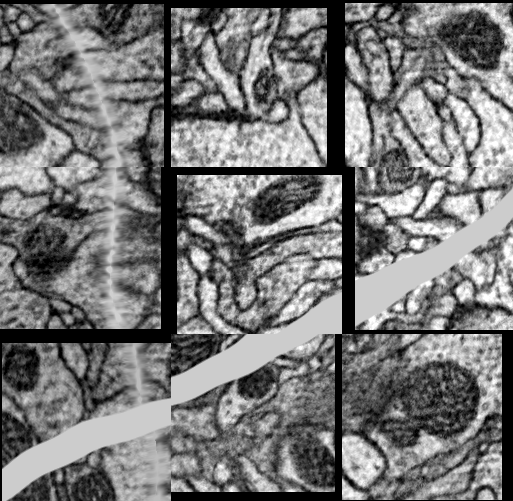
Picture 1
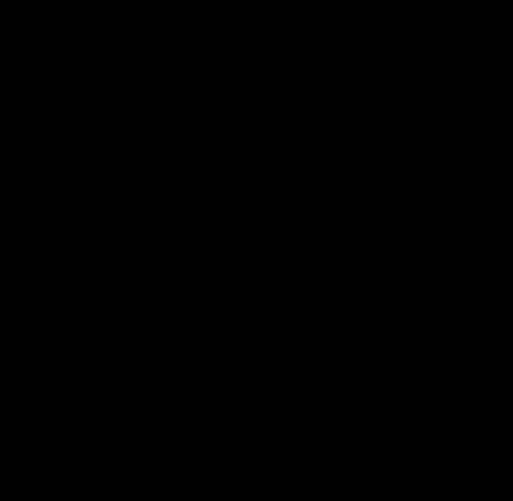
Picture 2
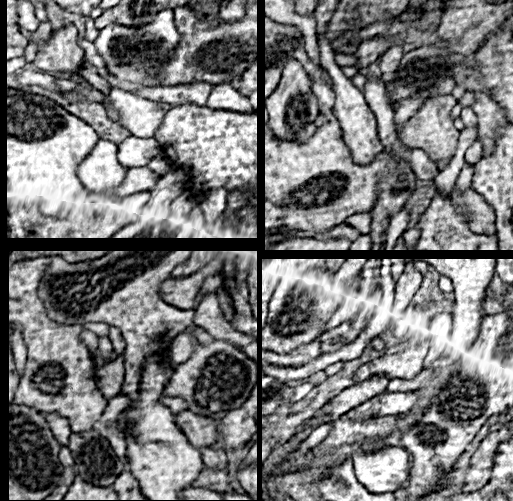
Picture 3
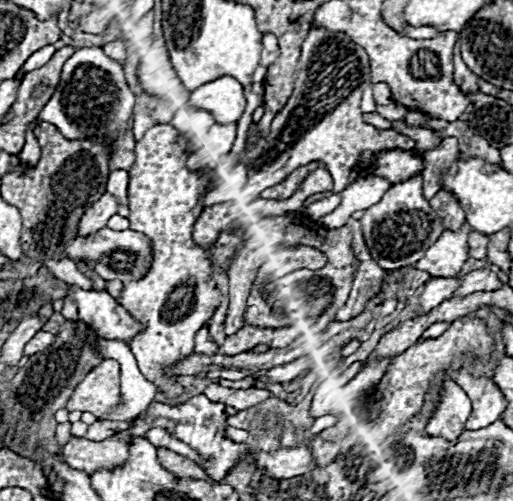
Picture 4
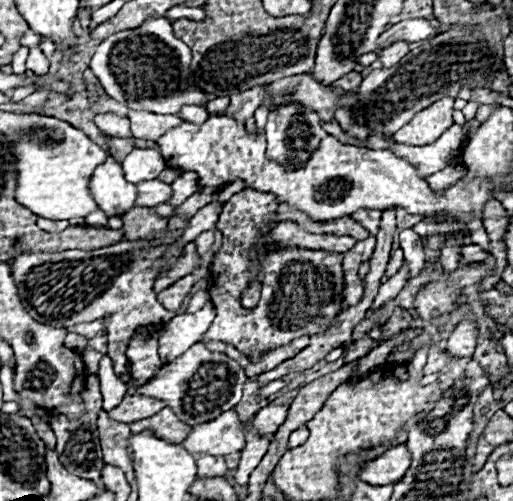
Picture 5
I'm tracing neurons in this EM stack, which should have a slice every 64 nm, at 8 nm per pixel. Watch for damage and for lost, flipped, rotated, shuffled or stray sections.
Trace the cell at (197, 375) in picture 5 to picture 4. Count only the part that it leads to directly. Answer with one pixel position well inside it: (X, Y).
(399, 230)

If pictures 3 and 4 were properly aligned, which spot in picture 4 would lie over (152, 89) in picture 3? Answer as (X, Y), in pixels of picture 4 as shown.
(124, 114)

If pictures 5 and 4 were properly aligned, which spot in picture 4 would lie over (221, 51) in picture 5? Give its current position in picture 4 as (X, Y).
(60, 174)

